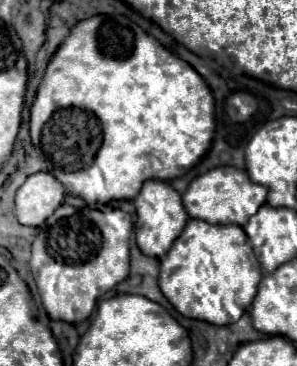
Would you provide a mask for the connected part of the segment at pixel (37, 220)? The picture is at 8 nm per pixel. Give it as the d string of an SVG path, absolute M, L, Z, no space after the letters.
M34 173L16 193L16 217L22 225L40 227L62 201L64 185L52 173Z

